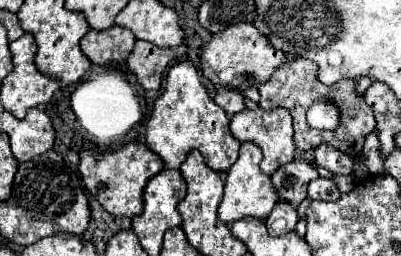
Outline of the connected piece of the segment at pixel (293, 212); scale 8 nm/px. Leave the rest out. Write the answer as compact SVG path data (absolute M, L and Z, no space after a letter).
M277 203L275 209L271 211L269 219L265 221L267 227L273 225L273 221L277 221L277 219L283 219L285 221L285 231L287 233L289 231L295 231L295 225L297 225L297 209L293 205L289 205L289 203Z

